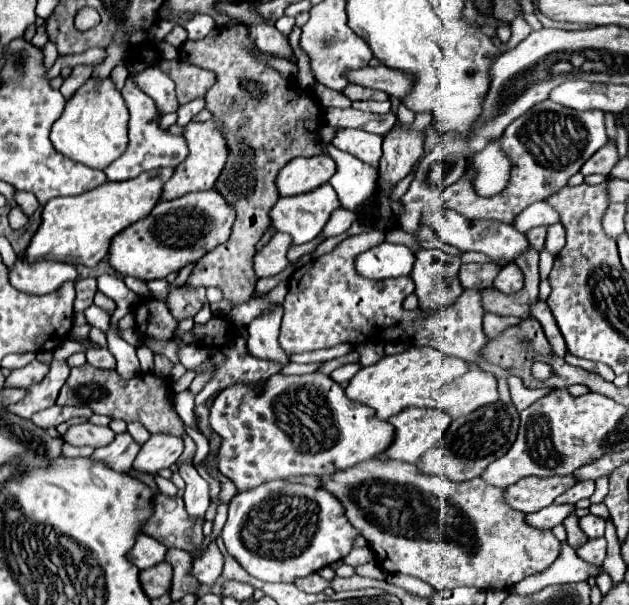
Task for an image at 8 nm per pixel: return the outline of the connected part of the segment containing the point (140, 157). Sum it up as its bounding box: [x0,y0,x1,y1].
[105,78,187,182]

